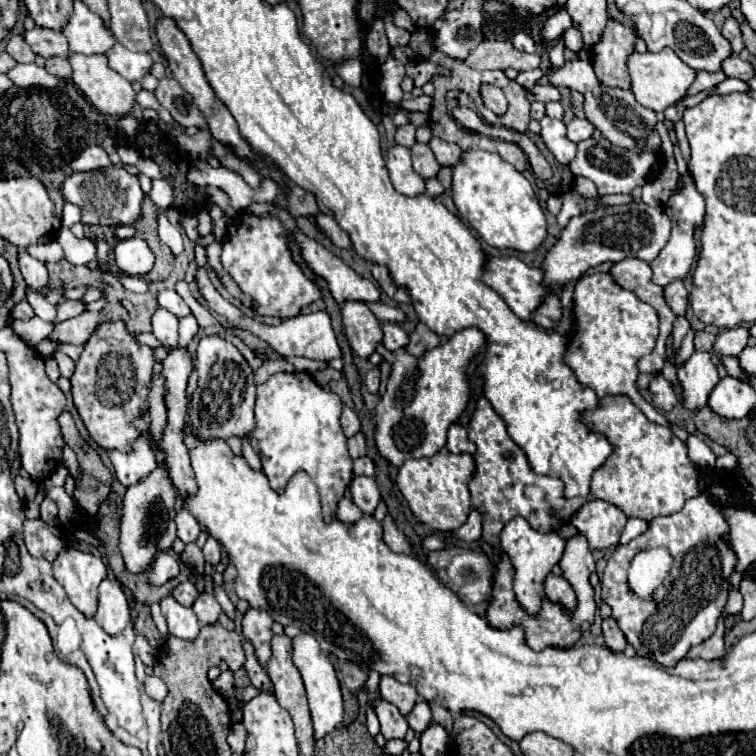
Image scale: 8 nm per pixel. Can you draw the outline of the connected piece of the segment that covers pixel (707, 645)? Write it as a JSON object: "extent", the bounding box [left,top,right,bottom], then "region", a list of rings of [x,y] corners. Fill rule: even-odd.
{"extent":[688,614,726,660],"region":[[[724,614],[720,616],[718,620],[718,628],[716,632],[704,640],[702,644],[690,648],[688,652],[688,658],[704,658],[704,660],[712,660],[712,658],[722,658],[726,652],[726,646],[724,646]]]}

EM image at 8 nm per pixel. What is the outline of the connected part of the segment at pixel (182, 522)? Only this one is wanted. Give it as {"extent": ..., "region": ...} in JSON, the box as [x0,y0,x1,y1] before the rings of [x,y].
{"extent":[176,510,200,544],"region":[[[188,510],[178,512],[176,524],[178,524],[178,538],[180,538],[182,542],[188,544],[188,542],[194,542],[194,540],[198,538],[198,534],[200,534],[200,524],[198,524],[198,520],[196,520]]]}

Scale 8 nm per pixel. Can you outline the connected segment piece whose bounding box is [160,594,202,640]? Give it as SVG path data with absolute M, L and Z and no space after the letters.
M172 594L160 600L160 608L162 608L162 614L166 618L168 632L172 636L178 636L184 640L194 640L198 636L202 624L194 616L192 608L184 608L182 604L178 604Z

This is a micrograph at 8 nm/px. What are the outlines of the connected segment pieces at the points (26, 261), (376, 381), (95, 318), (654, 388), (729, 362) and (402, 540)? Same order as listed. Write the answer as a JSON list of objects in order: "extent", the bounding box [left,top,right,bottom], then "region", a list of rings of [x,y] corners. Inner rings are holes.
[{"extent":[18,248,50,294],"region":[[[20,248],[18,264],[20,264],[20,272],[22,272],[26,284],[32,290],[44,294],[44,290],[48,290],[48,280],[50,280],[46,266],[42,262],[38,262],[36,258],[32,258],[24,248]]]},{"extent":[364,368,380,394],"region":[[[372,368],[368,374],[366,374],[366,380],[364,380],[366,388],[370,394],[376,394],[378,392],[378,386],[380,386],[380,370],[378,368]]]},{"extent":[52,312,100,344],"region":[[[84,312],[76,318],[60,322],[54,328],[52,338],[68,344],[86,344],[88,332],[94,332],[98,324],[100,324],[100,312]]]},{"extent":[650,374,678,412],"region":[[[656,374],[650,382],[650,394],[652,394],[652,402],[658,410],[662,412],[668,412],[674,408],[674,404],[678,402],[676,398],[676,392],[672,388],[672,384],[662,376],[662,374]]]},{"extent":[722,356,744,378],"region":[[[732,356],[722,358],[722,364],[724,364],[724,368],[726,368],[726,372],[728,372],[730,376],[744,378],[744,372],[742,372],[742,368],[740,368],[740,364],[738,364],[738,360],[736,360],[736,358],[732,358]]]},{"extent":[382,514,414,556],"region":[[[390,514],[384,518],[382,528],[384,528],[384,542],[386,542],[394,552],[404,552],[404,554],[410,554],[410,556],[414,554],[410,542],[408,542],[406,536],[396,528],[396,524],[394,524],[394,520],[392,520]]]}]

